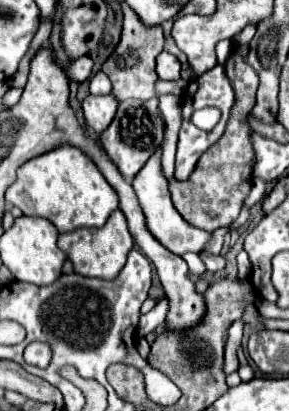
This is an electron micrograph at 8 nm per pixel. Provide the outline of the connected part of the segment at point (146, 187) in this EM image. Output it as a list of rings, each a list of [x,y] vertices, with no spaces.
[[[162,150],[156,152],[154,156],[150,156],[150,160],[144,164],[144,168],[138,172],[138,176],[134,178],[132,186],[136,190],[136,196],[140,200],[140,206],[144,210],[146,216],[146,226],[152,232],[152,236],[166,246],[170,252],[174,254],[186,254],[186,252],[200,252],[204,248],[204,244],[208,242],[210,234],[204,230],[198,230],[194,226],[190,226],[172,206],[170,200],[170,192],[168,192],[168,180],[162,174],[162,166],[160,166],[160,158],[162,158]]]

